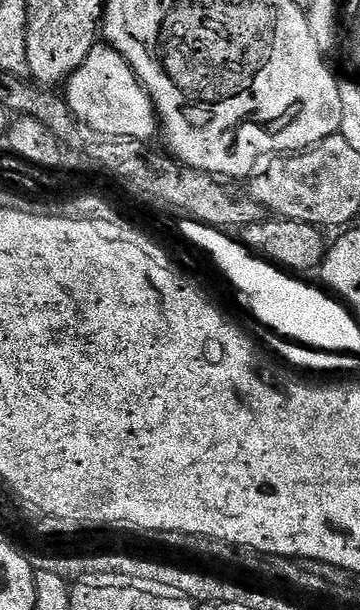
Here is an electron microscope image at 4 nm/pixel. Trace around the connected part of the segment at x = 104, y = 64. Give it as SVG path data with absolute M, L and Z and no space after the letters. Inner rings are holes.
M99 42L91 54L68 77L63 97L74 115L93 131L115 137L151 138L158 131L156 113L145 87L123 56L108 43Z

